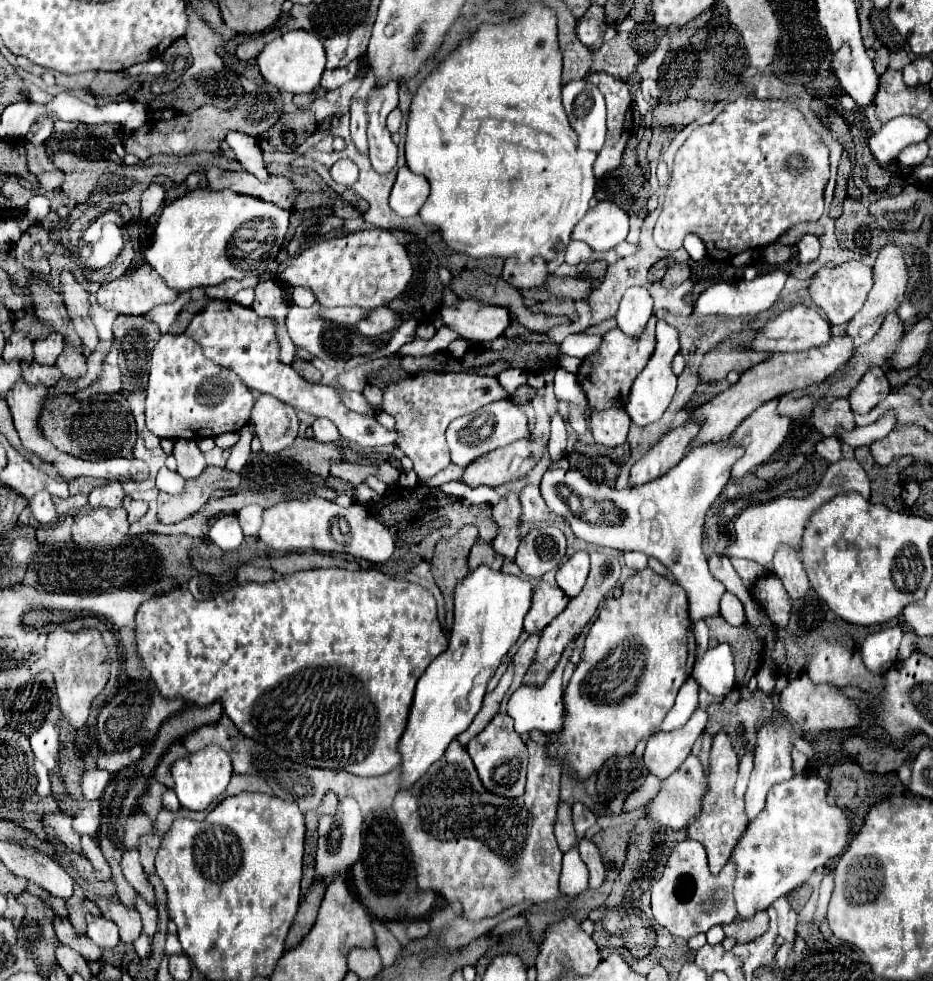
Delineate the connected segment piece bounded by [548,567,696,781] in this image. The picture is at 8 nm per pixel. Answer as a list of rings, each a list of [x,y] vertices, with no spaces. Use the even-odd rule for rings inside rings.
[[[650,567],[634,573],[632,577],[626,579],[626,583],[622,585],[622,597],[618,599],[606,599],[596,621],[590,625],[588,633],[586,633],[586,641],[584,641],[584,651],[582,651],[582,661],[578,663],[572,679],[570,679],[570,685],[566,689],[566,695],[564,695],[564,711],[566,711],[566,721],[564,721],[564,729],[560,735],[548,735],[550,739],[550,745],[548,745],[548,751],[550,755],[558,755],[562,759],[562,765],[570,767],[576,775],[578,781],[586,779],[590,773],[596,773],[602,765],[606,765],[608,761],[612,761],[614,757],[624,757],[628,753],[634,751],[634,747],[638,745],[638,741],[642,739],[648,739],[652,737],[654,733],[658,733],[658,725],[660,721],[664,719],[664,715],[672,709],[674,705],[674,699],[676,699],[676,693],[678,689],[682,687],[682,683],[690,677],[692,673],[692,665],[694,665],[694,657],[696,657],[696,641],[694,641],[694,631],[692,631],[692,621],[688,619],[688,599],[686,599],[686,591],[670,577],[664,577],[664,575],[658,575],[654,573]]]

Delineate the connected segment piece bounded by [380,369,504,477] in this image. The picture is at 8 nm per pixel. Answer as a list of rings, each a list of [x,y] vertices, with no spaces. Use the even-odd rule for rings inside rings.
[[[426,369],[382,387],[380,409],[396,419],[396,447],[412,459],[414,471],[420,477],[432,477],[448,467],[448,447],[444,431],[454,421],[454,417],[466,415],[498,399],[504,399],[504,389],[500,387],[496,377],[478,375],[472,371],[436,373]]]

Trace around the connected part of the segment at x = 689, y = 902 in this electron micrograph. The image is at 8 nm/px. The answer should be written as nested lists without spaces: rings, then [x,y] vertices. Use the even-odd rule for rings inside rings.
[[[686,839],[682,843],[678,843],[666,863],[664,875],[652,885],[652,915],[654,919],[666,927],[674,937],[682,937],[682,939],[690,939],[698,933],[706,933],[710,927],[714,925],[724,925],[724,923],[732,923],[736,917],[736,903],[734,903],[734,863],[732,859],[728,859],[728,863],[722,867],[722,871],[718,875],[710,875],[708,871],[708,861],[706,861],[706,851],[704,845],[692,839]]]

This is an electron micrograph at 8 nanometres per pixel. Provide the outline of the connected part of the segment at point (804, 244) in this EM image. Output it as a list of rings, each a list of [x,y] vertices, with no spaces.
[[[804,235],[798,243],[798,261],[800,265],[808,265],[816,261],[820,255],[820,239],[814,235]]]

